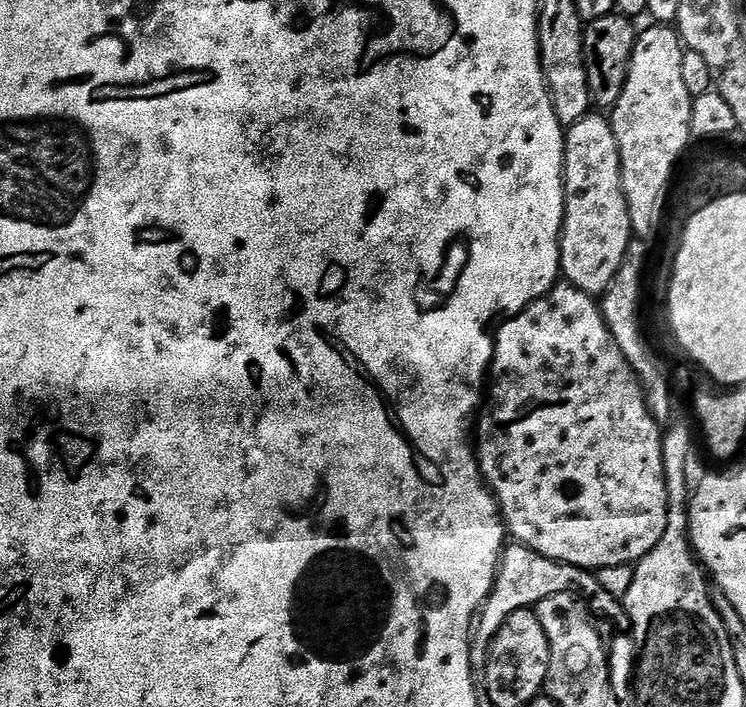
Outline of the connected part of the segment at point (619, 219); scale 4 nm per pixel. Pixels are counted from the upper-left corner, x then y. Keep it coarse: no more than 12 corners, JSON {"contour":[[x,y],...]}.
{"contour":[[611,119],[564,141],[563,279],[603,297],[633,239]]}

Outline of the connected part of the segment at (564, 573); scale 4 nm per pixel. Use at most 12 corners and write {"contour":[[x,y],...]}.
{"contour":[[522,544],[505,547],[496,585],[478,613],[491,641],[514,610],[554,594],[599,594],[612,616],[621,601],[591,571]]}

